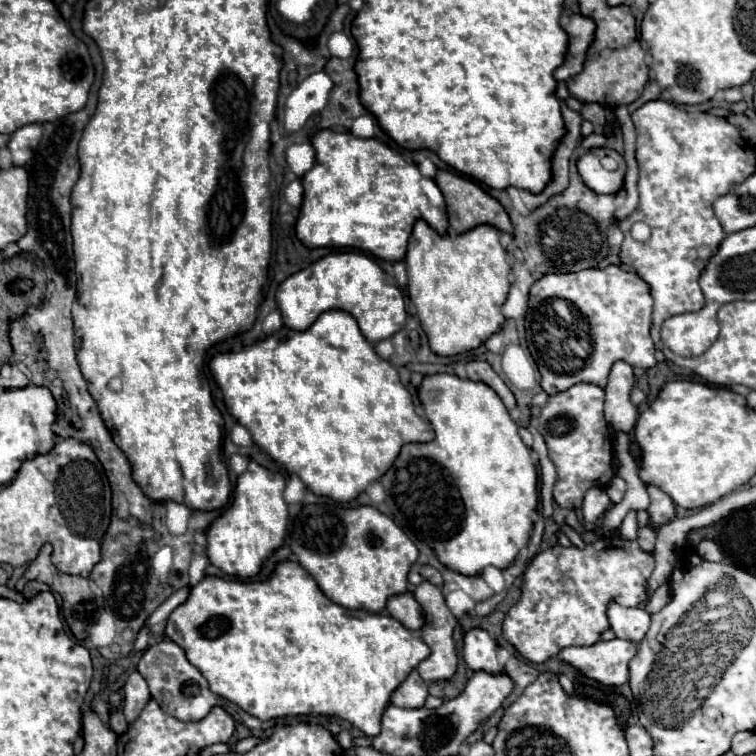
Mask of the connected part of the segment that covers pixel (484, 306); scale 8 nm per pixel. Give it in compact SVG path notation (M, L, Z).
M417 221L409 239L405 265L409 299L417 307L421 327L435 355L453 357L477 349L501 331L505 323L501 307L509 293L511 267L495 227L479 225L459 237L441 237L425 221Z

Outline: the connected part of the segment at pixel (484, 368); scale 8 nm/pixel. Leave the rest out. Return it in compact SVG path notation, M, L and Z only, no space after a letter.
M471 361L471 363L467 363L467 375L469 375L471 381L487 383L487 385L501 397L501 401L505 403L507 409L515 409L515 407L517 407L513 393L511 393L509 387L501 381L501 377L491 369L491 365L489 365L487 361Z

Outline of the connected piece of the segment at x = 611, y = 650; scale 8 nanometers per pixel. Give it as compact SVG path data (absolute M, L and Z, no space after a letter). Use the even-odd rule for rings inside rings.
M623 639L599 641L591 647L561 649L557 659L571 665L601 685L625 685L629 681L629 661L635 657L637 645Z

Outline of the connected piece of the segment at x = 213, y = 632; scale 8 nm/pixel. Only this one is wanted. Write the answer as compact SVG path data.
M283 561L279 563L279 567L275 569L275 573L267 579L267 581L227 581L227 579L219 579L219 577L205 577L203 581L199 581L191 593L189 599L179 605L167 621L167 629L165 629L167 637L171 641L175 641L177 645L181 645L187 653L187 659L203 673L203 677L209 681L209 689L219 695L225 697L229 701L233 701L235 705L239 705L243 711L247 711L249 715L261 719L261 721L269 721L269 719L279 719L279 717L295 717L295 715L327 715L327 717L339 717L349 721L353 727L357 727L359 731L363 731L367 737L375 737L381 731L381 715L383 711L389 707L391 703L391 693L407 679L407 675L423 661L431 655L429 647L423 643L423 639L405 629L399 621L395 621L389 615L383 613L369 613L369 611L351 611L345 609L337 603L333 603L331 599L325 597L325 593L319 589L319 585L315 583L315 579L295 561Z

